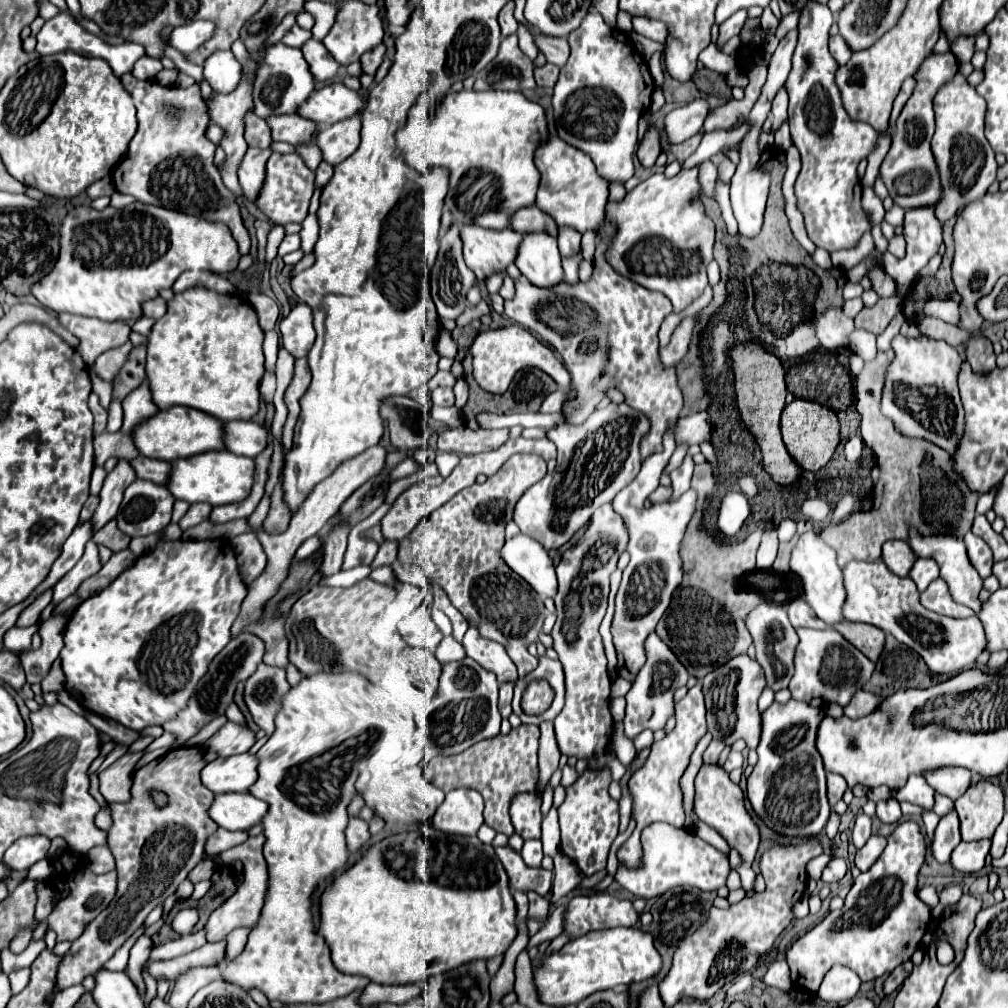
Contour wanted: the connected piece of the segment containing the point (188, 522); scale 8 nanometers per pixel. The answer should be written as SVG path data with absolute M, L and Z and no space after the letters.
M201 503L191 505L189 511L185 513L185 517L179 521L179 527L185 531L185 529L189 529L193 525L199 525L199 523L209 519L209 513L211 513L211 505L201 505Z

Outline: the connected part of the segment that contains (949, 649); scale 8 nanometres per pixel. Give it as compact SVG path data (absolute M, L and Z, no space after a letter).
M851 561L843 569L847 603L845 603L845 619L861 621L891 633L897 641L913 647L933 673L959 673L975 667L977 657L985 651L987 637L977 615L969 619L951 619L945 615L937 615L925 609L919 603L919 591L911 577L899 577L887 569L883 561L865 563Z

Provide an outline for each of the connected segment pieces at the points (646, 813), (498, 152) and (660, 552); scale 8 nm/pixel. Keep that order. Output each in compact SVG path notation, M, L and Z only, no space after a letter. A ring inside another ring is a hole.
M697 683L695 687L691 687L689 693L681 701L677 701L677 705L675 705L675 717L677 717L675 729L671 733L667 733L661 741L655 741L653 743L647 761L629 779L629 789L633 793L635 829L633 829L631 837L619 847L617 857L619 857L619 861L623 861L623 863L627 863L631 867L639 865L639 857L641 857L639 835L641 835L641 831L647 825L651 825L655 821L665 821L665 823L671 823L675 827L683 827L683 823L685 823L679 779L681 779L683 771L687 769L689 757L695 751L699 739L707 733L705 703L703 703L703 693L701 693L701 683Z
M459 91L447 93L435 113L423 117L421 103L409 111L405 127L395 133L395 145L401 157L417 171L427 173L431 167L447 167L451 171L449 181L449 211L459 225L479 225L485 229L509 229L511 217L523 207L535 205L535 193L539 187L539 171L535 167L535 151L549 139L545 109L539 103L529 101L523 93L515 91Z
M644 461L633 483L621 489L613 499L613 507L617 509L617 513L621 513L621 517L625 517L625 523L629 529L627 551L631 555L631 561L623 571L623 581L617 591L611 633L613 633L613 643L615 643L617 659L619 659L617 673L619 677L631 683L635 681L637 671L645 663L643 643L647 635L657 627L659 619L671 605L671 597L675 589L683 581L683 561L681 561L679 549L697 505L697 491L689 489L673 503L659 505L659 507L653 505L649 509L643 507L643 503L639 503L637 481L647 481L647 475L651 475L651 461Z

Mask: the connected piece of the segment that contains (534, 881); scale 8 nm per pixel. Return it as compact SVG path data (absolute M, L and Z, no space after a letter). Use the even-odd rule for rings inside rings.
M495 847L497 857L501 859L507 875L509 875L509 887L511 889L521 889L521 891L535 891L543 897L549 895L551 883L553 883L553 873L545 871L543 867L531 869L523 863L521 855L513 851L511 847Z

